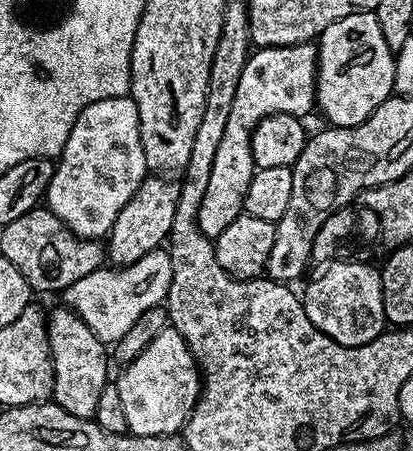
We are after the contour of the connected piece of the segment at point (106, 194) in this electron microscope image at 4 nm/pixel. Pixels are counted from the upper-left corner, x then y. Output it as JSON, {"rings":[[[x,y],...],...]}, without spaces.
{"rings":[[[127,95],[97,101],[85,108],[77,121],[73,121],[69,141],[65,141],[65,149],[57,156],[53,181],[49,181],[47,186],[45,206],[74,235],[79,235],[82,239],[102,240],[110,232],[113,221],[117,221],[117,213],[125,209],[133,193],[137,193],[148,175],[145,149],[141,149],[137,105]]]}

